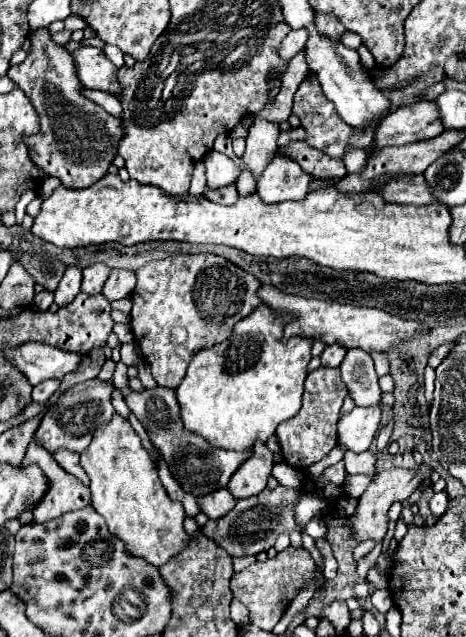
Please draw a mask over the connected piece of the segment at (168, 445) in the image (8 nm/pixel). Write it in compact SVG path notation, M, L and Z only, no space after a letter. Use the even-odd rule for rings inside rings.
M122 361L117 362L112 382L117 390L123 394L129 410L145 426L153 446L159 448L161 458L169 466L173 478L177 478L177 482L183 486L183 490L193 494L195 498L209 494L209 492L215 492L219 488L225 488L229 484L231 476L237 472L237 468L245 460L249 460L253 454L251 452L231 452L225 448L211 446L203 436L185 430L183 422L181 422L175 390L157 386L155 390L145 390L141 394L133 392L128 385L127 370L128 367Z

